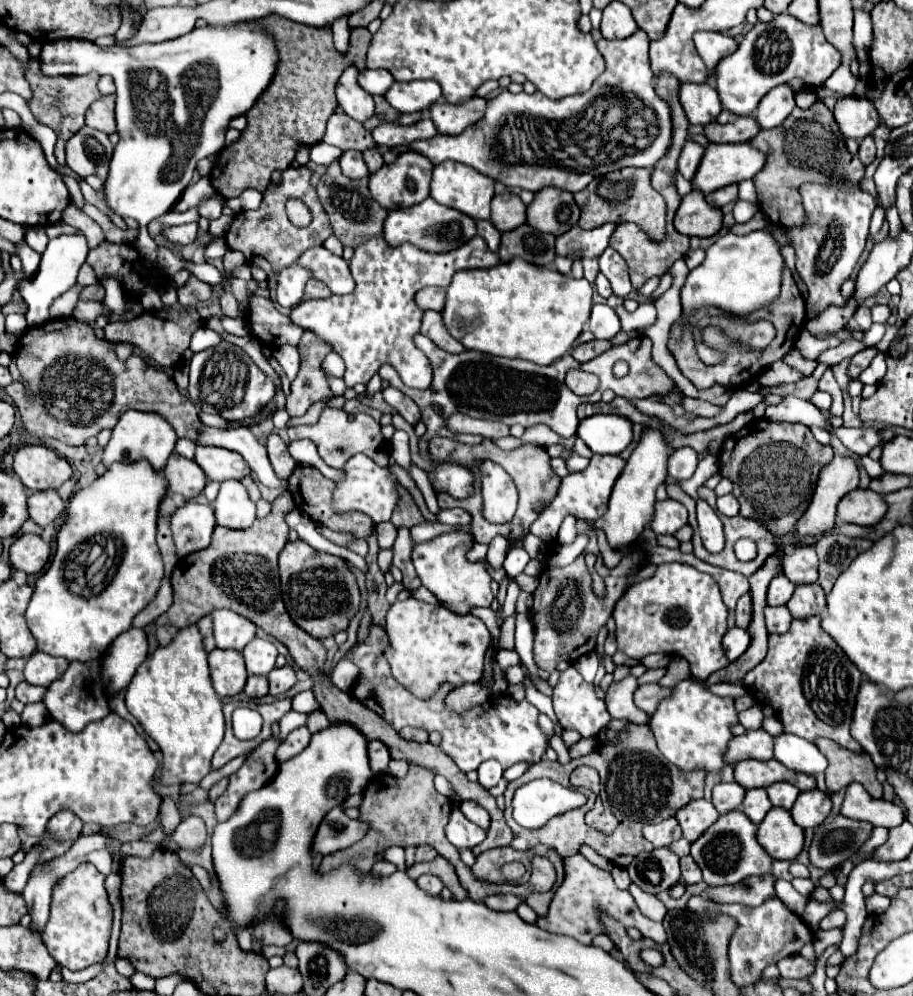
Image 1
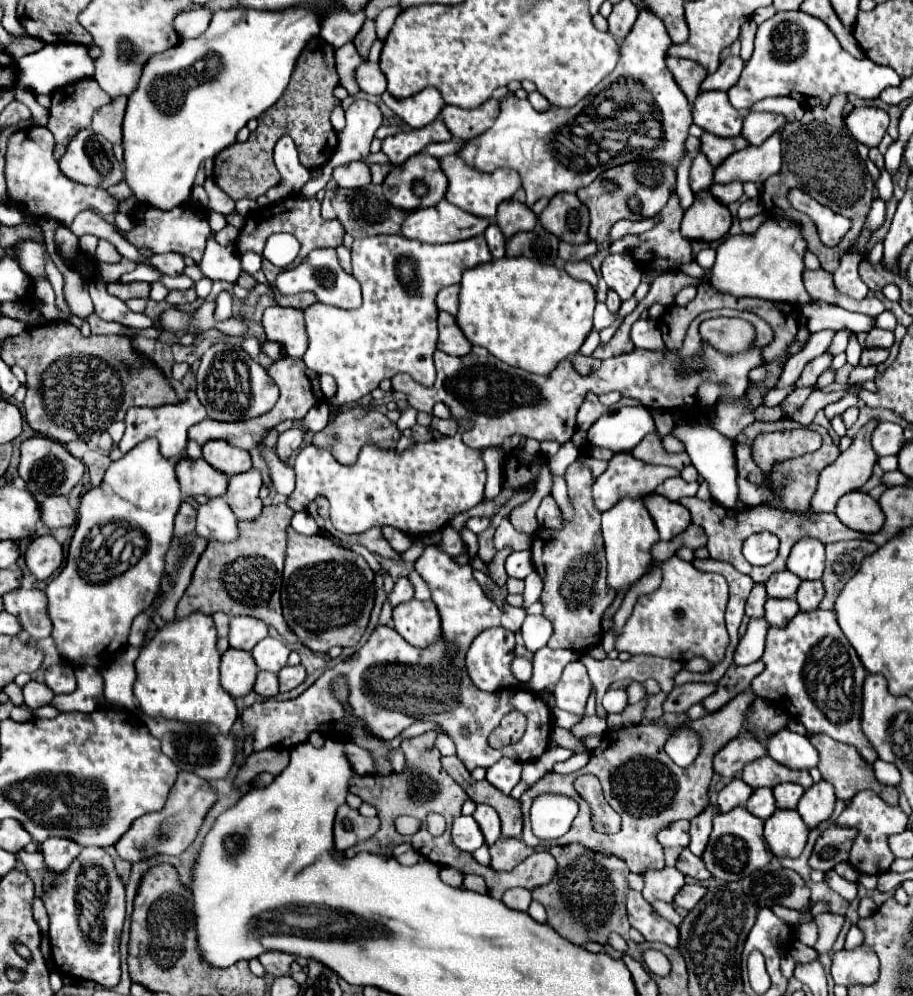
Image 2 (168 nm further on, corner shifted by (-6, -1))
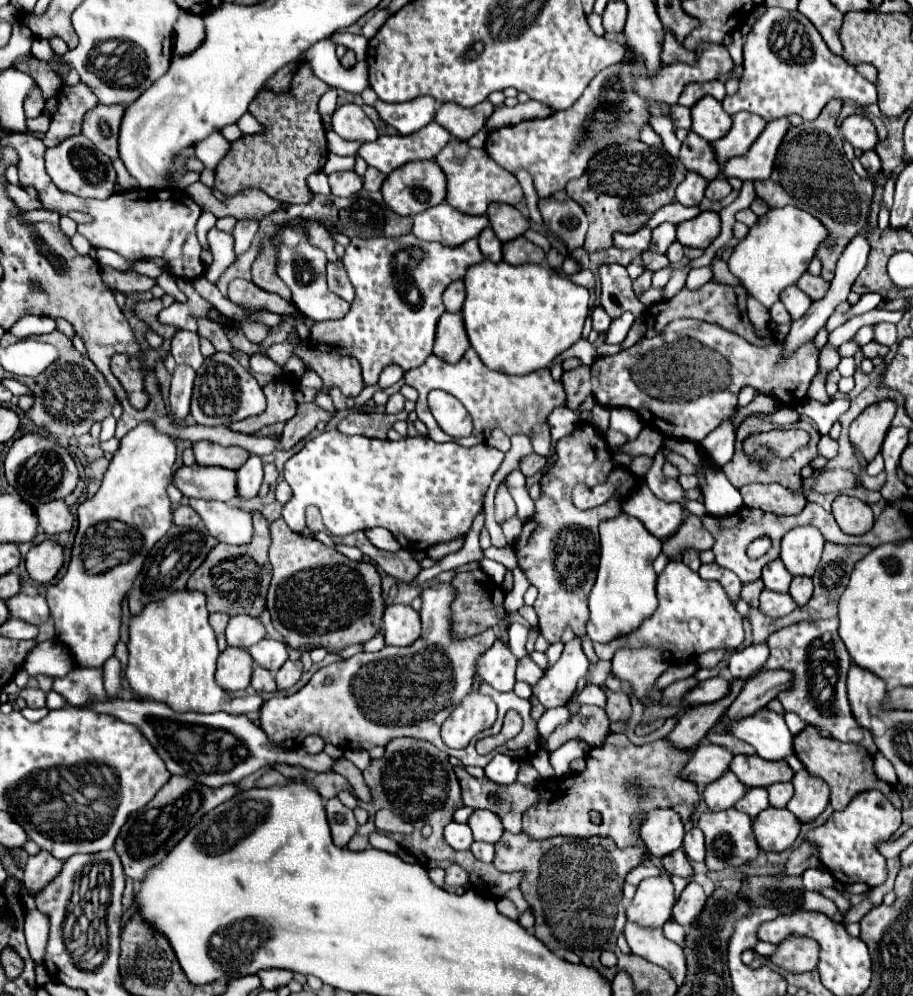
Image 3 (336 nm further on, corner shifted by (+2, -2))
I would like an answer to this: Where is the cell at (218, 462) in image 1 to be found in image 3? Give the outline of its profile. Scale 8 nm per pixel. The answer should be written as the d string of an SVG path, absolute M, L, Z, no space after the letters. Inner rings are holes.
M196 443L192 445L196 463L202 467L224 467L224 469L238 469L250 457L250 453L242 447L224 447L218 443Z

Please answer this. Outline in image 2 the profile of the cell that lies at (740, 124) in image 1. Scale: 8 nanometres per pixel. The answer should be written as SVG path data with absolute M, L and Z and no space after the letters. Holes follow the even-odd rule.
M704 132L700 140L702 140L702 152L706 154L706 158L710 160L712 166L718 166L732 152L748 146L748 140L742 134L734 136L734 138L720 138L720 136Z

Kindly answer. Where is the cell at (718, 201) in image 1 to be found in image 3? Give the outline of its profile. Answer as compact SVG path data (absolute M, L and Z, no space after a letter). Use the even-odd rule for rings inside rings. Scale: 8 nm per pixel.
M718 177L716 181L710 181L710 183L708 183L708 187L706 187L706 197L720 201L720 199L724 199L730 191L732 191L730 183L728 183L726 179L720 179L720 177Z

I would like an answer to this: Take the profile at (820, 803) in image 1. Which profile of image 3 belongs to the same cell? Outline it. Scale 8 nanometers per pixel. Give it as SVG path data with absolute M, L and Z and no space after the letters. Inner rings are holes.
M802 769L794 773L792 785L794 785L794 797L788 801L786 809L790 809L800 823L814 821L828 805L830 799L828 783Z

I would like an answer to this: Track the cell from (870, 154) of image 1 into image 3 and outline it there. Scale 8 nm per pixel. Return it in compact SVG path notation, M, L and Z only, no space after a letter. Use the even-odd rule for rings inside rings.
M864 151L860 157L860 163L864 165L864 169L868 171L868 175L876 175L882 171L882 161L876 155L876 151Z

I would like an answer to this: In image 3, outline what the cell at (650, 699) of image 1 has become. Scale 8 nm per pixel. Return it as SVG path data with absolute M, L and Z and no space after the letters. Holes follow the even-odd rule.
M720 675L712 677L712 679L706 679L686 695L686 701L692 703L692 705L716 703L716 701L724 699L730 693L730 685L732 683L728 679L724 679L724 677L720 677Z

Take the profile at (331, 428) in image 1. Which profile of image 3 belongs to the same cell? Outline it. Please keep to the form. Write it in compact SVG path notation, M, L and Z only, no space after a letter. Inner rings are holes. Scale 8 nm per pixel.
M400 411L394 415L388 413L350 413L346 419L340 421L338 431L344 435L364 435L374 439L384 439L388 429L398 421L406 419L408 413Z

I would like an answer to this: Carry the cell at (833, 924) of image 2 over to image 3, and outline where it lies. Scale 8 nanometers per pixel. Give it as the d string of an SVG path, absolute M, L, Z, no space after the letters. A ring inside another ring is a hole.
M786 939L768 961L788 973L806 973L818 965L818 947L812 939Z

